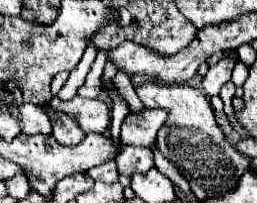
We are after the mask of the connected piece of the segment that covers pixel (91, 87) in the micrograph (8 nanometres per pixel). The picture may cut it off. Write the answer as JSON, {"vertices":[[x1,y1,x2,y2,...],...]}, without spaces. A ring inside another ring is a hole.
{"vertices":[[99,50,90,71,86,76,86,83,79,88,78,94,85,97,95,98,102,91,102,73,107,60,107,50]]}

